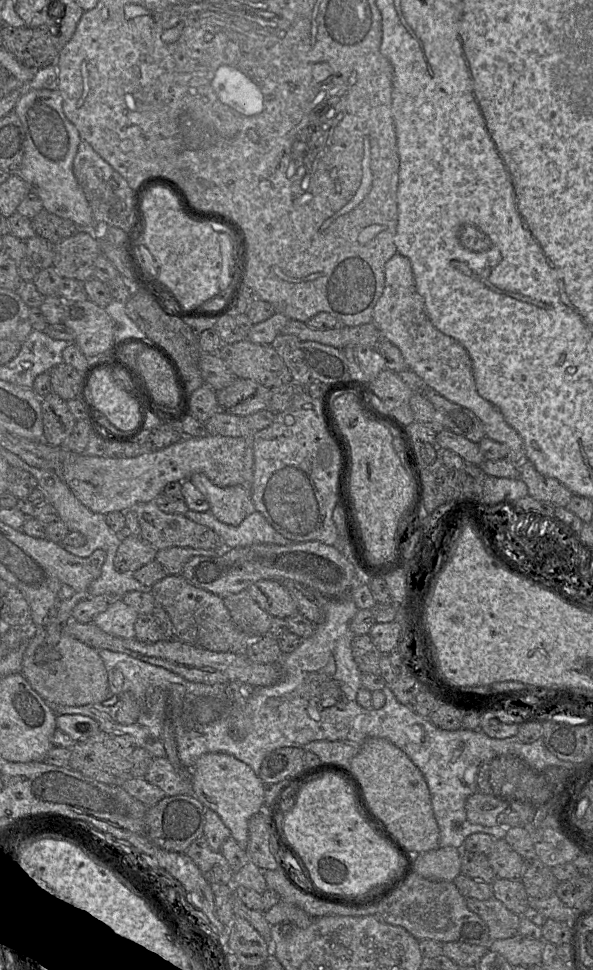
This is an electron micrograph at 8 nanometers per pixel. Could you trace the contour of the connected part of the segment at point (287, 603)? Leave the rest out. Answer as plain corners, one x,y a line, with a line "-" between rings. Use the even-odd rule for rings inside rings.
262,579
252,583
246,590
273,617
285,619
298,612
291,594
280,581

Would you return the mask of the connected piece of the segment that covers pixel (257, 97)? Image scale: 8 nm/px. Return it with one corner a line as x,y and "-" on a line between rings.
233,67
217,70
214,88
217,98
242,116
256,116
263,111
263,95
258,86

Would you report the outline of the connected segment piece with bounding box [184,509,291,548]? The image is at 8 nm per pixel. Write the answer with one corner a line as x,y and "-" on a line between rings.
188,510
184,516
215,531
227,548
247,546
255,543
291,544
278,533
258,512
253,511
236,526
220,522
208,512

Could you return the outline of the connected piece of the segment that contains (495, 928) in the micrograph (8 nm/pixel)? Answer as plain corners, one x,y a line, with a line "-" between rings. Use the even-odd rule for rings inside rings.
495,897
485,900
466,898
466,904
485,921
491,941
518,935
522,915
508,909

